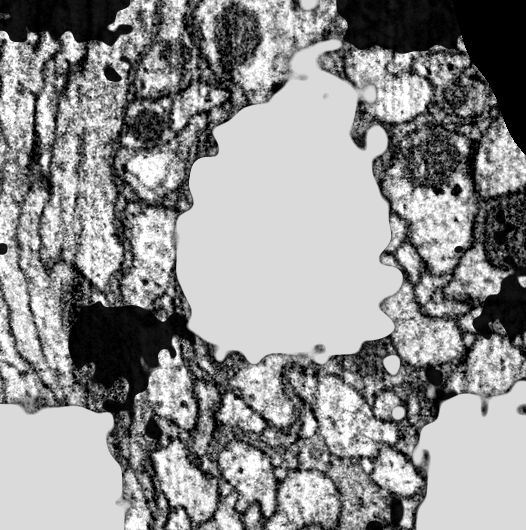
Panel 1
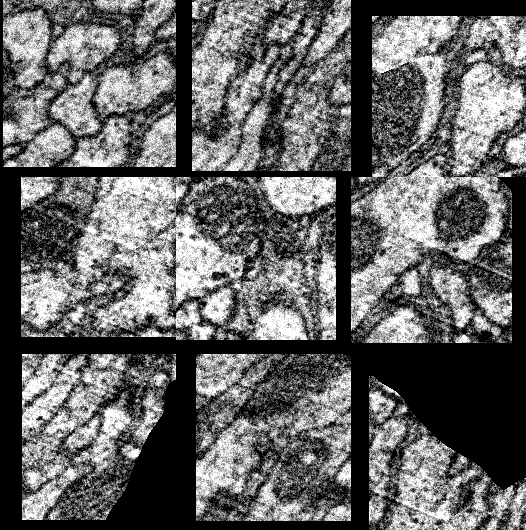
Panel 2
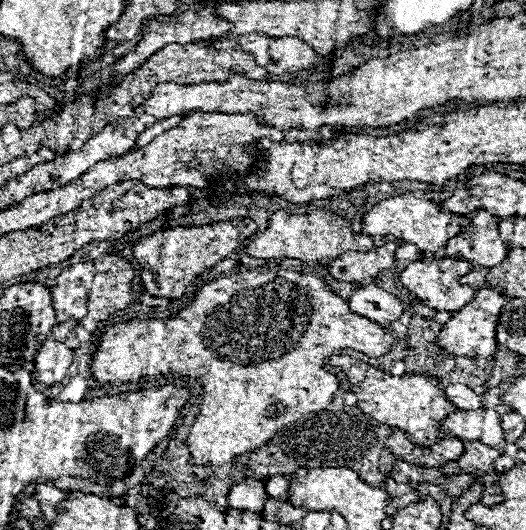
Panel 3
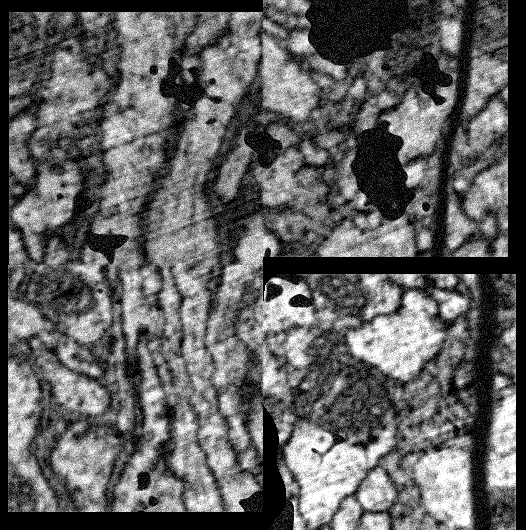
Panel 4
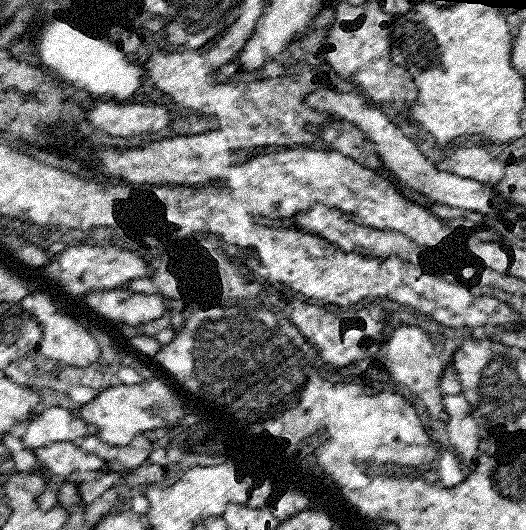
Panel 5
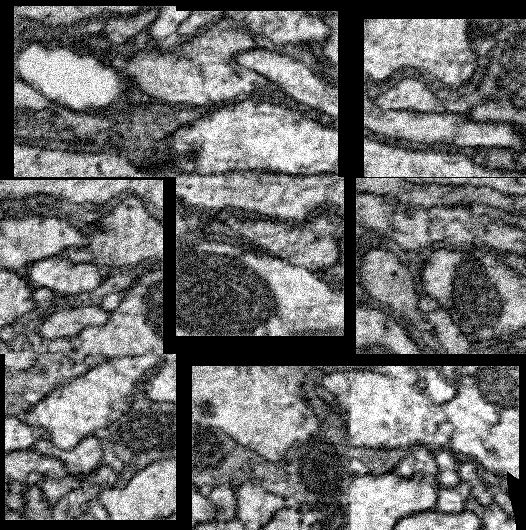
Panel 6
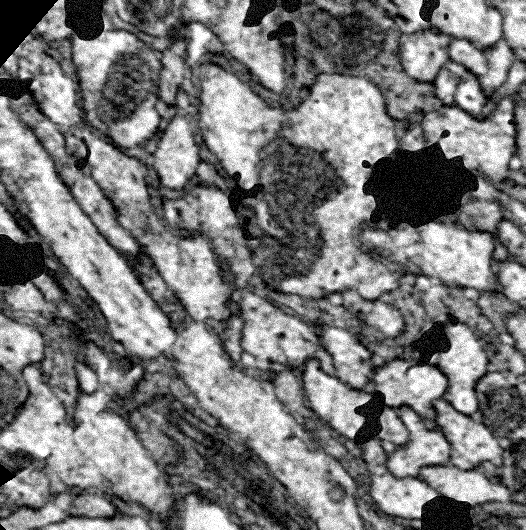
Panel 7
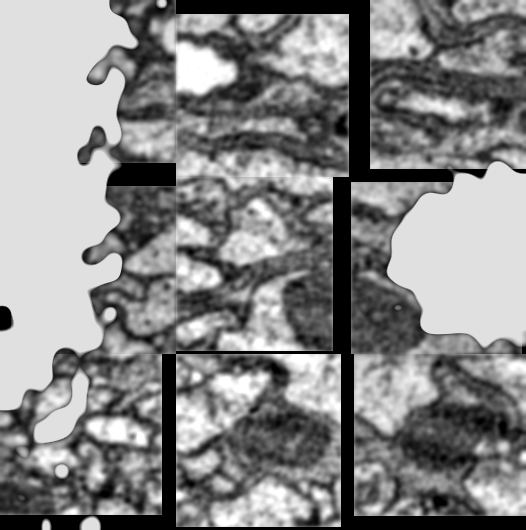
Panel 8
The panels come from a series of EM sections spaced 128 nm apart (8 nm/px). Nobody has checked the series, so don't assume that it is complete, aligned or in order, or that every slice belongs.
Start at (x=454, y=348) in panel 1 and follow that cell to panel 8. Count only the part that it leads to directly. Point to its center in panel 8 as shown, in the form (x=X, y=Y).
(x=269, y=511)

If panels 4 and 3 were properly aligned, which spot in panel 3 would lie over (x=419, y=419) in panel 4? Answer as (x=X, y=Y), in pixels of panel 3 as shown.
(x=161, y=490)

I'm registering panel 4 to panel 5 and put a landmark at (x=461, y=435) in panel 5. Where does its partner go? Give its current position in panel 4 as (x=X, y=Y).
(x=18, y=309)

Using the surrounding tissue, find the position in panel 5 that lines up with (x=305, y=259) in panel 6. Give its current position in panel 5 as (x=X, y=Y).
(x=350, y=351)

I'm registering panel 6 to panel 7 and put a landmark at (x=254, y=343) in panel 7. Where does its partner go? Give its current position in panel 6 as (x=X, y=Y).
(x=149, y=221)

